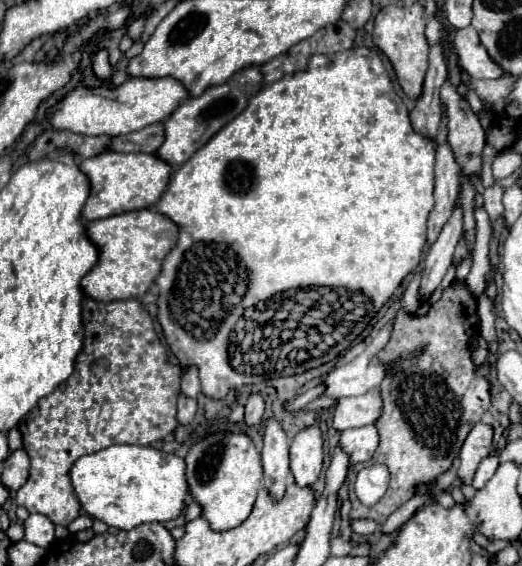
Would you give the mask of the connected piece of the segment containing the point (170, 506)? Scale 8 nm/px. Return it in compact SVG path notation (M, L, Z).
M111 445L97 453L83 455L81 459L75 461L71 469L71 481L83 509L91 517L125 531L143 523L153 521L163 523L177 519L185 509L185 497L189 495L189 485L185 479L185 461L175 453L165 453L155 447L141 447L141 445Z

